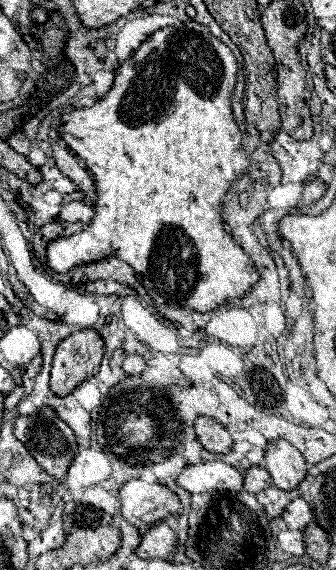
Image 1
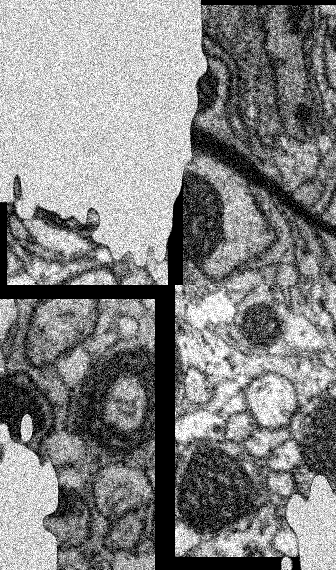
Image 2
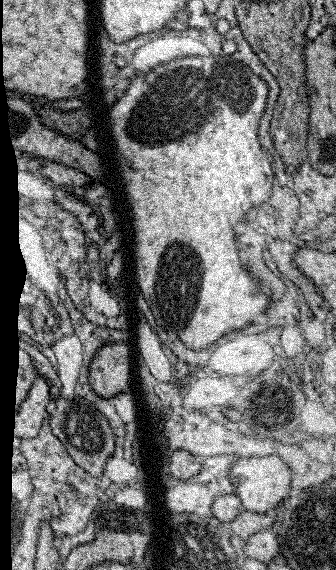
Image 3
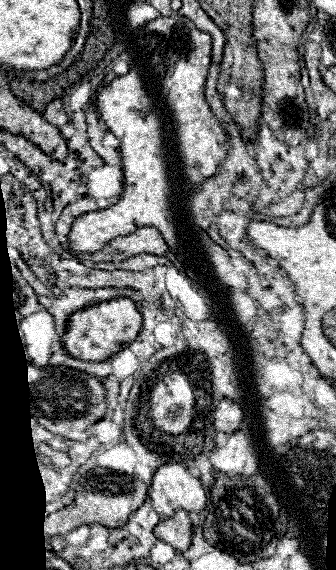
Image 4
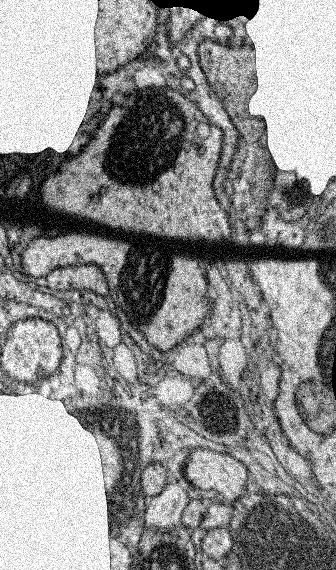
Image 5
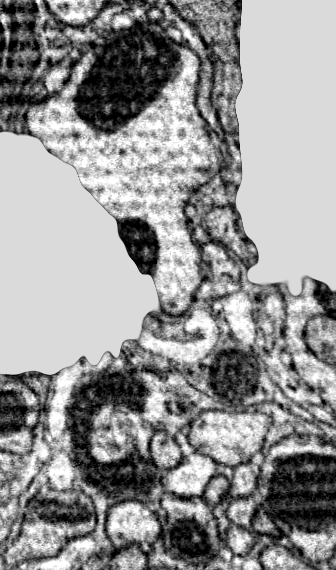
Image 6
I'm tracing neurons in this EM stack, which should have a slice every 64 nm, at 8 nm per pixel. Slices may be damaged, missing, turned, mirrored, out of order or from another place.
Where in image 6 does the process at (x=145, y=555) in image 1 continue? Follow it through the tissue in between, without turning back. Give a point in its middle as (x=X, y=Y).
(x=128, y=563)

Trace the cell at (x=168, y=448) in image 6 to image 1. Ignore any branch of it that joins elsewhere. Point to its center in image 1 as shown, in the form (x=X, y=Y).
(x=213, y=436)

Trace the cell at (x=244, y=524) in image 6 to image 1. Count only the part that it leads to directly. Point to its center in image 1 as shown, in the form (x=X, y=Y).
(x=299, y=514)

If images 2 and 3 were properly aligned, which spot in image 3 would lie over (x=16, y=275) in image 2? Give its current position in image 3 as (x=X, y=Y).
(x=70, y=333)

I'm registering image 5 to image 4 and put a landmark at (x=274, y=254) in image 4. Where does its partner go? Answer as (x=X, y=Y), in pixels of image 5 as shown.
(x=268, y=297)

